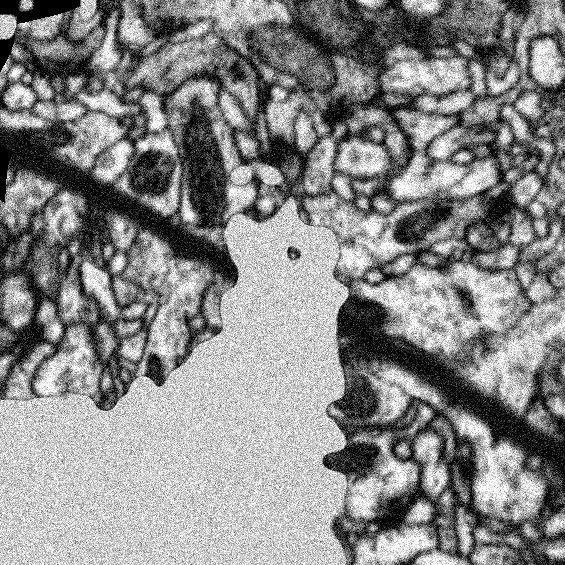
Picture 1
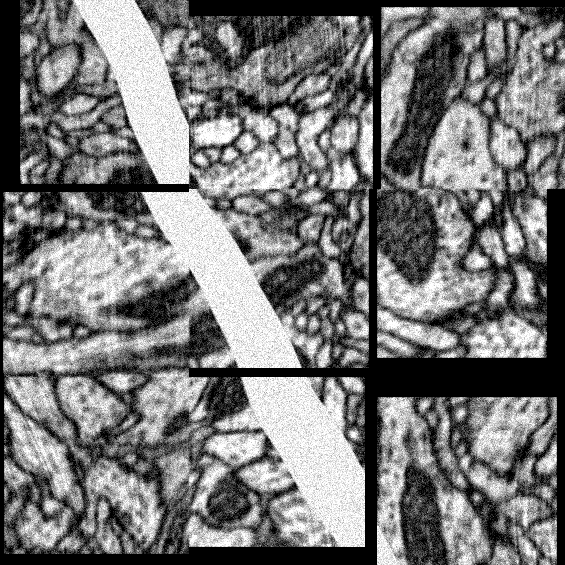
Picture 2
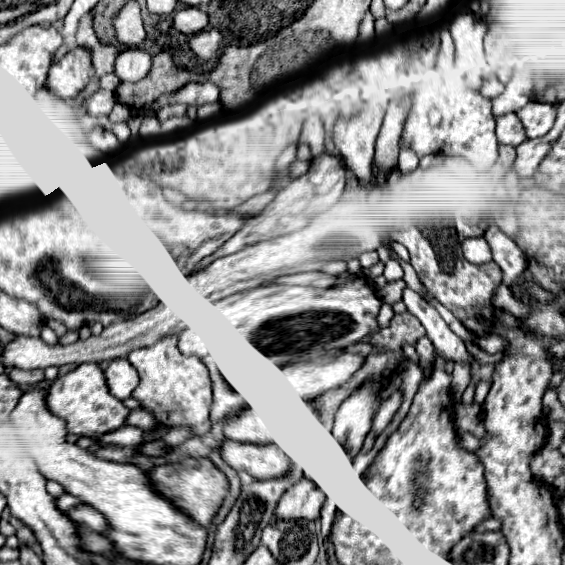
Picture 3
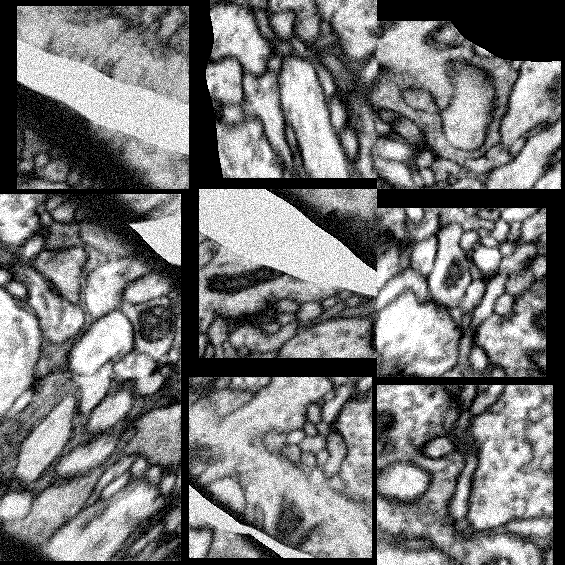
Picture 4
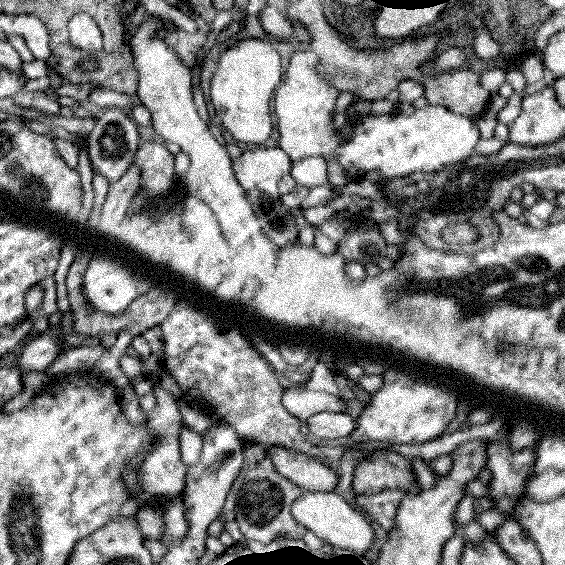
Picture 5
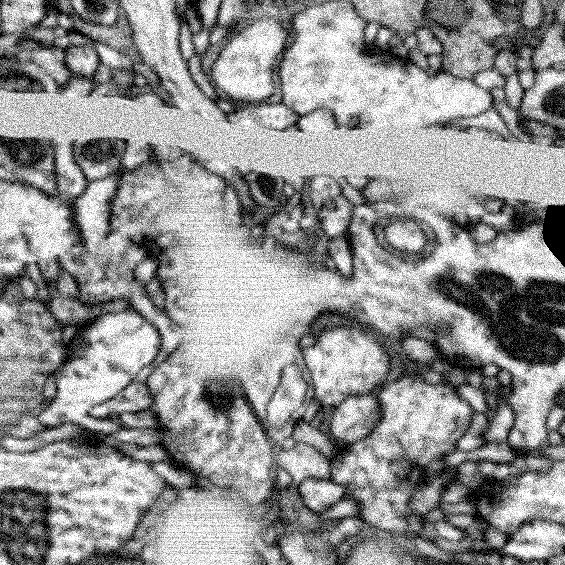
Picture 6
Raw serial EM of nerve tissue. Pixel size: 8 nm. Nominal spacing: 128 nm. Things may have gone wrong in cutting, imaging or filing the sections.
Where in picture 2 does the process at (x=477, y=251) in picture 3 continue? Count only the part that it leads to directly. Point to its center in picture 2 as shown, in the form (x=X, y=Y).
(x=478, y=260)

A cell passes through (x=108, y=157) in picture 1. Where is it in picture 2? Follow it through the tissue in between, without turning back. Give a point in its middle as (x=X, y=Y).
(x=506, y=148)

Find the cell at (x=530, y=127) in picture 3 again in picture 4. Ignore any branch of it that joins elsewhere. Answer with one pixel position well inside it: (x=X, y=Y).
(x=503, y=304)

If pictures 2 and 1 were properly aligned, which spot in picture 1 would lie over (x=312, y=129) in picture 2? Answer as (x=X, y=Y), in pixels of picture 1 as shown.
(x=287, y=155)

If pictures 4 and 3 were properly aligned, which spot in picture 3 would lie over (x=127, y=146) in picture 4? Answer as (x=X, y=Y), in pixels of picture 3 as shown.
(x=507, y=444)

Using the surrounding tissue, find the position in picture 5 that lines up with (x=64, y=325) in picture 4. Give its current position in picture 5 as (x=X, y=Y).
(x=362, y=507)

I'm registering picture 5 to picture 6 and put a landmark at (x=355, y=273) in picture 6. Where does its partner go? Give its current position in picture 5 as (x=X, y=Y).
(x=411, y=282)

